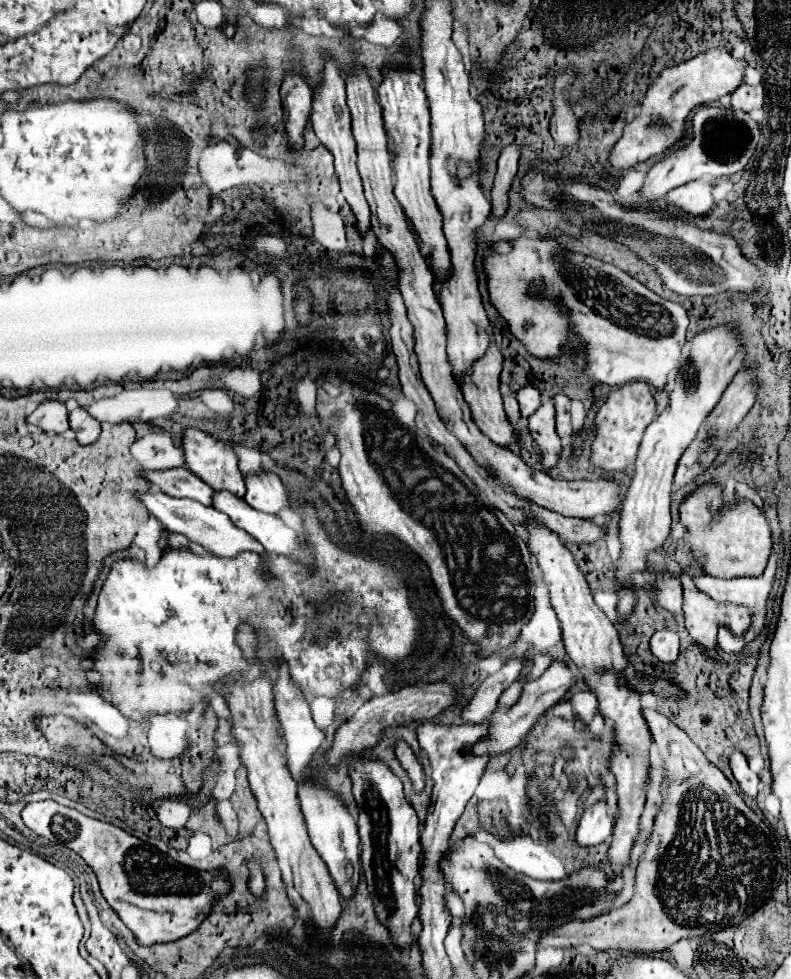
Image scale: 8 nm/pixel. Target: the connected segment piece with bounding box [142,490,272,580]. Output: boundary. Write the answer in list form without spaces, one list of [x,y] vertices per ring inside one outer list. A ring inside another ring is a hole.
[[[156,490],[156,492],[146,492],[146,494],[142,496],[142,502],[144,502],[146,510],[148,510],[150,514],[154,514],[154,516],[164,524],[164,528],[168,528],[170,532],[178,532],[178,534],[188,536],[190,540],[198,542],[200,546],[204,546],[206,550],[210,550],[212,554],[216,554],[216,556],[220,556],[220,558],[232,558],[232,556],[236,556],[236,554],[240,554],[240,552],[244,552],[244,550],[250,550],[250,552],[260,554],[260,556],[264,558],[264,562],[262,562],[262,576],[268,578],[268,580],[272,578],[272,572],[270,572],[270,564],[268,564],[268,560],[266,560],[266,550],[264,550],[264,546],[260,546],[260,542],[256,542],[252,536],[244,534],[244,530],[236,528],[236,526],[232,524],[232,520],[230,520],[226,514],[218,512],[216,508],[208,508],[208,506],[196,502],[196,500],[172,498],[172,496],[168,496],[168,494],[158,492],[158,490]]]

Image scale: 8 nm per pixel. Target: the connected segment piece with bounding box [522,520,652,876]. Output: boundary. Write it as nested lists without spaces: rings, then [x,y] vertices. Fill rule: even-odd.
[[[526,520],[522,526],[528,534],[528,548],[532,556],[536,558],[540,570],[544,572],[544,582],[548,586],[548,596],[550,604],[560,620],[562,626],[562,642],[566,648],[566,654],[570,660],[580,668],[584,680],[592,690],[596,690],[598,700],[600,700],[600,710],[604,718],[610,718],[614,722],[616,730],[616,742],[618,748],[612,756],[612,772],[616,776],[616,786],[618,786],[618,806],[620,806],[620,818],[614,826],[614,836],[610,844],[610,860],[614,866],[614,874],[618,876],[622,866],[628,864],[630,858],[630,848],[634,838],[638,836],[638,818],[642,814],[644,802],[646,802],[646,772],[648,772],[648,750],[652,736],[648,734],[648,726],[642,718],[642,708],[640,708],[640,694],[622,688],[618,682],[618,672],[628,668],[628,660],[622,654],[622,644],[618,640],[618,632],[614,624],[608,620],[608,616],[594,604],[592,592],[588,588],[588,582],[584,574],[580,572],[574,556],[570,550],[562,544],[558,534],[552,534],[542,522]]]

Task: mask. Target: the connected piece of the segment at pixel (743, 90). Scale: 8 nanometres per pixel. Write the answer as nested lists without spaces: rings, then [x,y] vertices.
[[[742,84],[732,92],[732,106],[744,112],[750,112],[754,108],[760,108],[764,102],[764,90],[762,86],[748,86]]]

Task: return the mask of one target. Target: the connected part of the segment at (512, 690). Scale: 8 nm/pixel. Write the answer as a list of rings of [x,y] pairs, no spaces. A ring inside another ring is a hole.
[[[514,682],[508,690],[504,690],[504,694],[500,696],[498,704],[500,706],[512,706],[520,698],[520,692],[522,692],[522,682]]]

